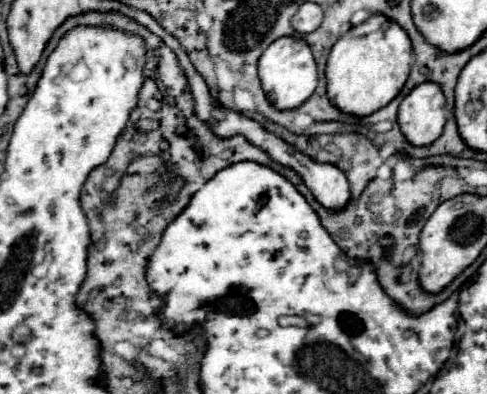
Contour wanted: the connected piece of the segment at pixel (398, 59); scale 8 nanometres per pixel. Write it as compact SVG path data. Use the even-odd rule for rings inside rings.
M374 13L364 23L350 27L334 43L326 65L328 97L344 113L370 115L400 93L410 75L412 61L412 43L406 31L392 19Z

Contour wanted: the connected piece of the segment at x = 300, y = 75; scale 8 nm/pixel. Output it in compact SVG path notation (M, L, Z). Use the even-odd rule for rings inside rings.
M280 37L274 43L270 43L268 49L260 57L258 75L262 81L262 89L268 95L270 103L282 111L300 107L314 93L318 85L316 61L312 57L308 43L300 37Z

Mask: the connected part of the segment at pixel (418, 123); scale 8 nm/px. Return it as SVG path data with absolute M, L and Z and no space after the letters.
M420 83L410 91L398 109L398 123L412 145L434 143L444 129L446 97L438 83Z

